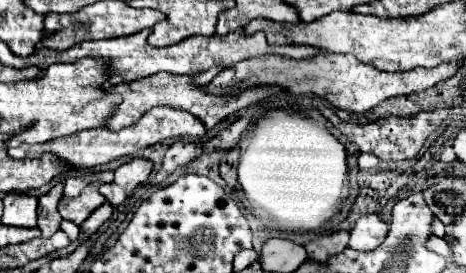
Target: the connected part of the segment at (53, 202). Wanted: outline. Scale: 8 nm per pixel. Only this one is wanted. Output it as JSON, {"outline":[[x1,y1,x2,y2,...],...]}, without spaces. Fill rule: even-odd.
{"outline":[[57,183,49,193,39,197,39,229,43,233,43,237,51,237,55,231,59,231,61,225,61,215,57,211,57,203,63,195,63,183]]}

